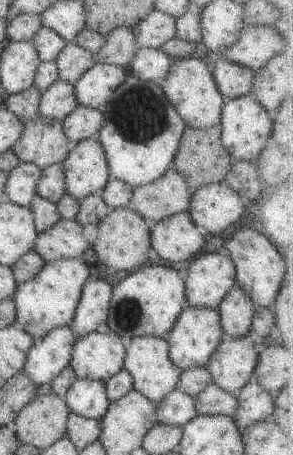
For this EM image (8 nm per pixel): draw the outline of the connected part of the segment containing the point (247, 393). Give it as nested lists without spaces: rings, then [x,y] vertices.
[[[253,380],[237,390],[236,408],[232,420],[236,428],[242,431],[253,424],[266,421],[274,406],[274,398],[267,394],[259,384]]]

